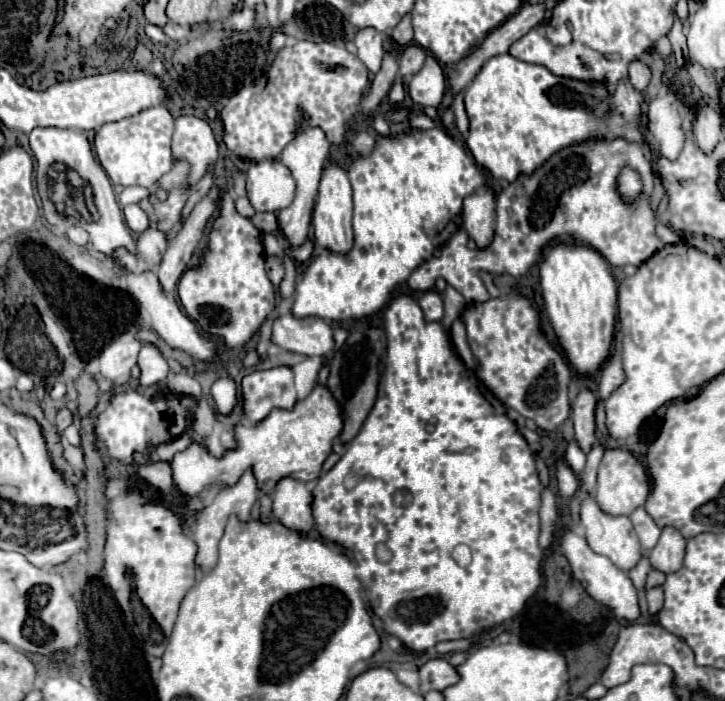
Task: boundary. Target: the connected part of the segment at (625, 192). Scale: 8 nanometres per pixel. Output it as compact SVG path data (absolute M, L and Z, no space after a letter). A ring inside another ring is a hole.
M626 168L626 172L622 172L622 180L618 180L618 192L622 192L622 196L626 198L634 198L638 196L642 184L638 180L636 172L630 172L630 168Z

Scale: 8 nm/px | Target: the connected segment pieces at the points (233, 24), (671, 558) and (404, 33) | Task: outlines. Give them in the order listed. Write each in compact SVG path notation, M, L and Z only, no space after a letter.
M242 8L240 12L228 16L222 24L222 28L230 28L234 32L250 32L254 28L254 10Z
M664 526L658 544L650 550L652 568L664 574L676 572L678 568L682 568L684 556L686 556L686 538L674 526Z
M406 14L396 28L390 30L390 40L396 46L408 46L412 44L412 24L410 24L410 14Z

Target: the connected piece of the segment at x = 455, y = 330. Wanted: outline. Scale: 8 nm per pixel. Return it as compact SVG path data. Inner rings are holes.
M454 320L452 328L450 328L450 334L452 334L452 342L454 342L454 348L458 352L458 356L464 360L464 364L474 370L476 368L476 360L472 356L472 352L468 352L468 346L466 344L466 330L464 330L464 324L462 320Z

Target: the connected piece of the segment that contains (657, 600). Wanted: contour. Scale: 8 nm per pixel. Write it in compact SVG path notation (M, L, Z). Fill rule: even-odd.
M660 586L650 588L646 592L646 598L648 598L648 608L650 608L652 614L656 614L662 608L662 604L664 604L664 594L662 594L662 588Z

